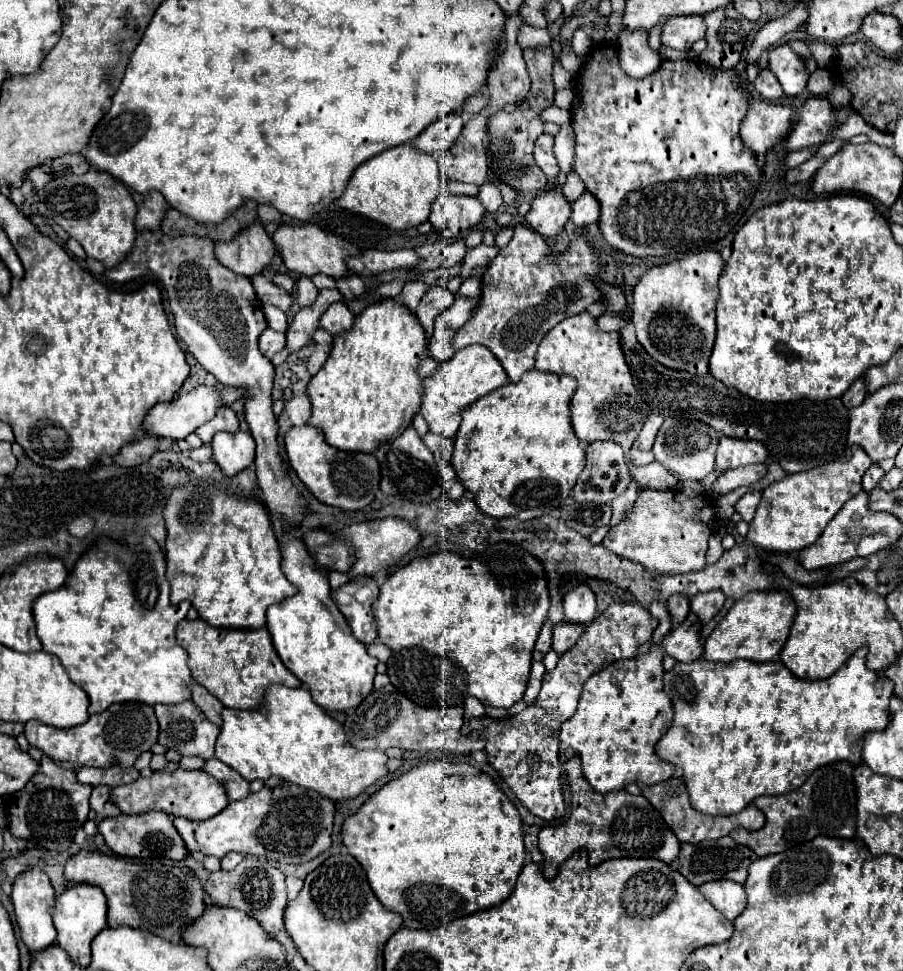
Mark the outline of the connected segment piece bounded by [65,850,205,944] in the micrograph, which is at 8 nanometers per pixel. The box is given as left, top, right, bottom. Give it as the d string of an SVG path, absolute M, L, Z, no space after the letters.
M77 852L65 864L65 878L71 884L93 884L105 892L109 926L121 924L149 930L169 942L181 942L181 932L205 910L205 892L189 868L167 864L145 864L101 852Z

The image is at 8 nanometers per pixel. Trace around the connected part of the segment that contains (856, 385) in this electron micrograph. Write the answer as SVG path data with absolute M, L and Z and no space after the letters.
M857 378L857 380L851 384L849 392L845 392L845 394L841 396L841 400L845 400L845 406L847 406L847 408L853 408L853 406L859 406L859 404L863 402L865 394L867 394L865 382L863 382L863 378Z

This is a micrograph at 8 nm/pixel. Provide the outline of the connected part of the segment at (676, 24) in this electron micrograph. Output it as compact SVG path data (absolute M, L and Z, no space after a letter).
M673 16L663 28L661 42L675 50L689 50L693 42L705 38L705 30L701 16Z

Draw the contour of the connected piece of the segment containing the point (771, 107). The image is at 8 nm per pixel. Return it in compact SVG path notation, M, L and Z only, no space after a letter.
M751 98L749 112L741 124L743 144L759 156L769 152L789 134L793 126L793 114L795 112L791 106Z

